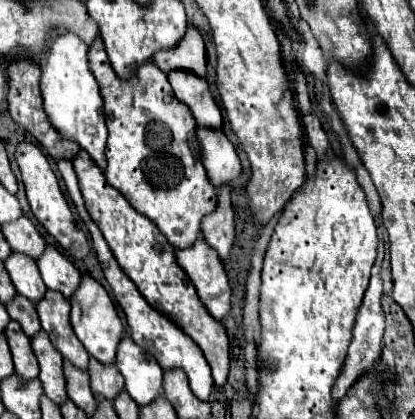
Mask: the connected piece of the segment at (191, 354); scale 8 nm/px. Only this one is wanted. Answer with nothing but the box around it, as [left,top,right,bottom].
[57,160,213,400]

